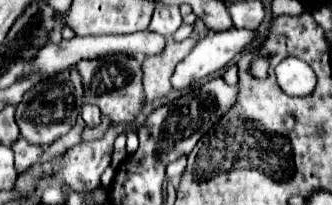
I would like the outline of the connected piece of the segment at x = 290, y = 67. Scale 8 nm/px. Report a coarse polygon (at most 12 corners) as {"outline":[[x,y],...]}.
{"outline":[[297,57],[276,68],[277,82],[289,96],[307,96],[316,74]]}

